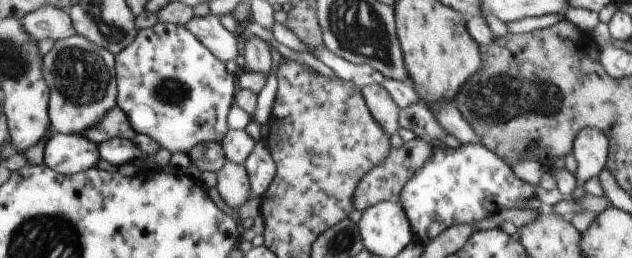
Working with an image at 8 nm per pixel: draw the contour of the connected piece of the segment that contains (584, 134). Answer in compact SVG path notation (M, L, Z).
M586 127L577 134L574 141L573 158L576 161L576 188L569 200L574 202L585 194L583 184L605 168L608 138L598 128Z

